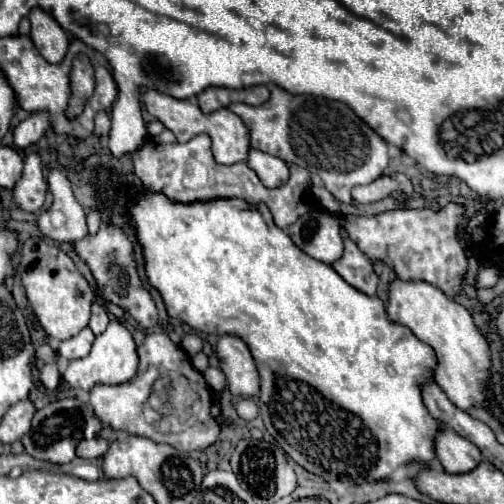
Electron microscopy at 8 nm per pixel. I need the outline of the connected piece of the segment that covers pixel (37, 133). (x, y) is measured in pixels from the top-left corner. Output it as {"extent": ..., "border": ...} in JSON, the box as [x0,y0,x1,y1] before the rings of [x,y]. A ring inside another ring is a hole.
{"extent":[13,112,49,148],"border":[[[43,112],[31,114],[27,120],[23,120],[13,130],[13,142],[17,148],[27,148],[29,144],[35,144],[47,128],[49,128],[49,116],[47,114],[43,114]]]}

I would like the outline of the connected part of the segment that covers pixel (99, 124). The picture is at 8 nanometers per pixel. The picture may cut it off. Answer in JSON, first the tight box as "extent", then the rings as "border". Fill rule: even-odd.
{"extent":[95,112,109,136],"border":[[[97,112],[97,116],[95,116],[95,134],[97,136],[107,136],[109,134],[109,116],[107,116],[107,112]]]}

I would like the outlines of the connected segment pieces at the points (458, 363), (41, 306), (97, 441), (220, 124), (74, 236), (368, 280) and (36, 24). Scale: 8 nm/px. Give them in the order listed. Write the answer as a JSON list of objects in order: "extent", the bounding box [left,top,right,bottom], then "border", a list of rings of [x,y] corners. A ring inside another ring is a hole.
[{"extent":[387,278,501,418],"border":[[[395,278],[389,284],[387,314],[393,322],[405,324],[421,342],[429,344],[437,352],[437,368],[433,378],[457,408],[469,410],[473,404],[479,404],[483,408],[491,408],[495,418],[501,418],[499,404],[495,400],[487,400],[487,392],[491,390],[487,384],[491,366],[489,344],[481,330],[475,326],[471,314],[461,304],[429,282]]]},{"extent":[19,238,93,340],"border":[[[29,238],[21,248],[19,264],[21,284],[33,314],[45,334],[53,340],[67,340],[79,334],[89,324],[89,312],[93,302],[93,292],[87,280],[79,274],[73,260],[57,246],[47,244],[41,238]]]},{"extent":[77,438,109,460],"border":[[[93,438],[93,440],[81,440],[77,444],[77,456],[79,458],[87,458],[87,460],[93,460],[93,458],[99,458],[107,452],[109,444],[107,440],[103,438]]]},{"extent":[139,88,249,164],"border":[[[139,88],[141,92],[141,100],[147,108],[147,112],[151,116],[155,116],[165,128],[169,128],[179,142],[187,142],[197,134],[207,134],[211,138],[211,150],[213,150],[213,158],[219,164],[237,164],[237,162],[245,162],[247,154],[249,154],[249,134],[247,128],[243,126],[241,118],[237,114],[233,114],[231,110],[217,110],[213,114],[203,114],[199,110],[197,104],[189,102],[189,100],[177,100],[171,98],[159,90],[153,88]]]},{"extent":[37,170,87,242],"border":[[[49,170],[47,176],[47,184],[49,184],[49,192],[53,194],[53,206],[47,212],[41,212],[37,216],[37,226],[41,230],[43,236],[57,240],[57,242],[75,242],[87,236],[87,222],[85,222],[85,212],[81,208],[81,204],[73,198],[71,192],[71,182],[67,180],[67,176],[59,170]]]},{"extent":[333,238,377,296],"border":[[[350,238],[344,239],[343,258],[335,261],[333,270],[357,290],[369,296],[375,296],[377,274],[373,270],[373,264],[371,260],[367,260],[367,256],[353,244]]]},{"extent":[29,8,69,62],"border":[[[33,8],[29,20],[31,20],[31,40],[35,42],[39,54],[43,54],[47,62],[61,62],[69,46],[63,28],[55,22],[51,14],[47,14],[41,8]]]}]

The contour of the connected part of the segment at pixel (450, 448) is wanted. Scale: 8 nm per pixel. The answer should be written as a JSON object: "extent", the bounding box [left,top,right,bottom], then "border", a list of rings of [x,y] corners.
{"extent":[435,428,485,474],"border":[[[443,428],[437,434],[435,450],[437,460],[449,474],[467,474],[485,460],[475,444],[467,442],[463,436],[455,434],[449,428]]]}

